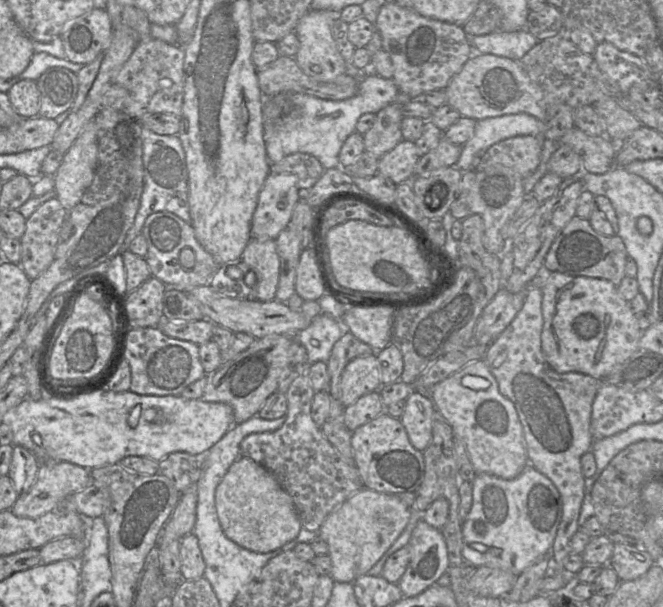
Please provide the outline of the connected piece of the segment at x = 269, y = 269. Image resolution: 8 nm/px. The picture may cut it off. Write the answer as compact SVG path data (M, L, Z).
M251 239L241 259L261 274L261 280L255 291L255 299L262 302L274 300L280 274L280 258L275 240Z

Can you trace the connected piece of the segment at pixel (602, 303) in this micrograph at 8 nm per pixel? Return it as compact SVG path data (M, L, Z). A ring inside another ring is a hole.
M552 271L542 295L542 352L556 372L579 372L603 380L639 349L643 331L636 314L610 281Z

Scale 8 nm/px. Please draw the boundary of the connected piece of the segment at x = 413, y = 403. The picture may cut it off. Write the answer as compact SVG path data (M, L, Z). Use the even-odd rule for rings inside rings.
M413 391L405 400L400 420L412 446L423 452L432 439L432 416L435 406L428 393Z

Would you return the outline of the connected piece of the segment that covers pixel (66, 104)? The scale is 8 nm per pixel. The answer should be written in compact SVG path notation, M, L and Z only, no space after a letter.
M64 67L45 71L36 81L40 92L39 116L55 119L71 109L78 92L77 74Z

